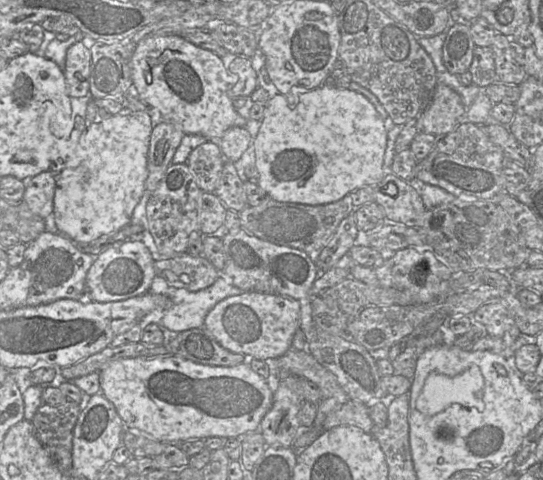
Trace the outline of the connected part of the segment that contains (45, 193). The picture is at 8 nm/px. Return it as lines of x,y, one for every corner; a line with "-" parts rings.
45,171
22,181
26,184
26,188
20,202
21,207
26,207
43,220
50,220
56,187
55,175
51,171

